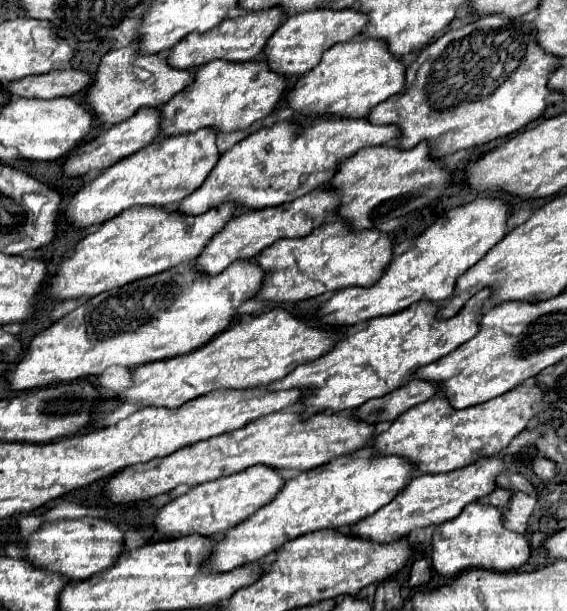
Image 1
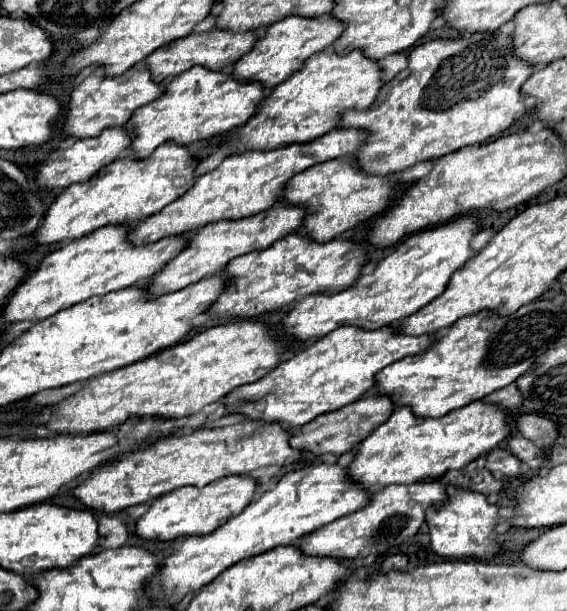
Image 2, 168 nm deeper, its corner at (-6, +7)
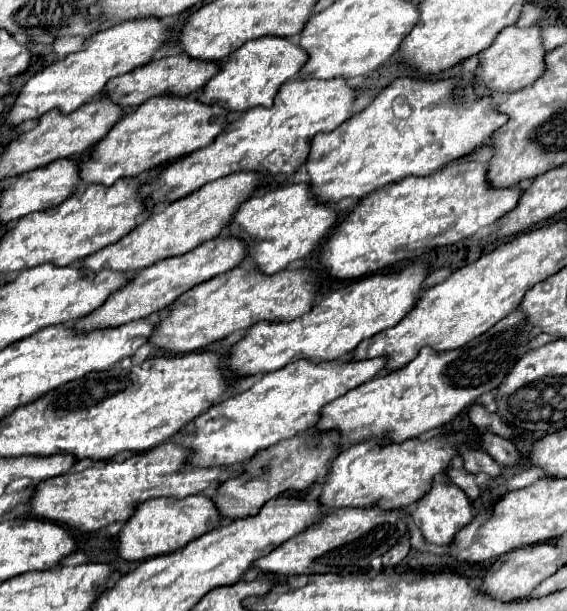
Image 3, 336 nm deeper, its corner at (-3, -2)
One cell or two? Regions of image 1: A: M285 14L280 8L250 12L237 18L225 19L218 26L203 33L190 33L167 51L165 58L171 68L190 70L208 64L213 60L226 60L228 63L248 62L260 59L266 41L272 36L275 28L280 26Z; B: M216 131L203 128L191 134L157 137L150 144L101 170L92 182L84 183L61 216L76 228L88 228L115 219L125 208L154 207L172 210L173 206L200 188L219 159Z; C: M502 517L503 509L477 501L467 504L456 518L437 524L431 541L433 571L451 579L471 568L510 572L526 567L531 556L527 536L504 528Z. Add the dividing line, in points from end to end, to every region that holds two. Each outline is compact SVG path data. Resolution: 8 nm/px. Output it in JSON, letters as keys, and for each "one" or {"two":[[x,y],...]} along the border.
{"A":"one","B":"one","C":"one"}

